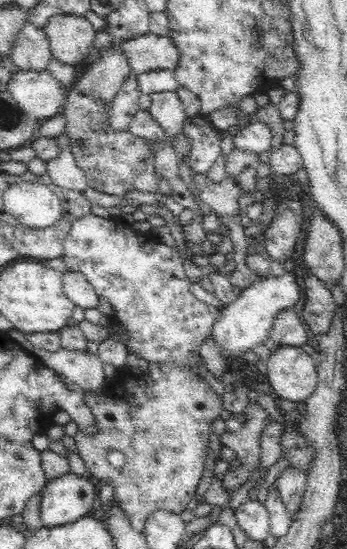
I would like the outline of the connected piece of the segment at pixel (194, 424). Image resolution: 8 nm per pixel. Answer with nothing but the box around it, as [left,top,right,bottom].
[73,361,225,533]

